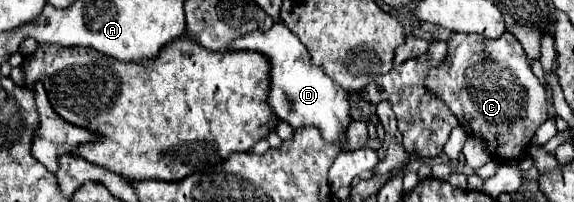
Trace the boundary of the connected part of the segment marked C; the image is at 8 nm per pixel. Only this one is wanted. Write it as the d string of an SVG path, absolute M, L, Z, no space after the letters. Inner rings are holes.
M451 32L445 66L429 70L425 88L451 108L469 136L487 140L487 150L497 160L519 160L535 130L547 120L547 90L531 72L527 54L511 32L495 40L481 38L481 34Z

